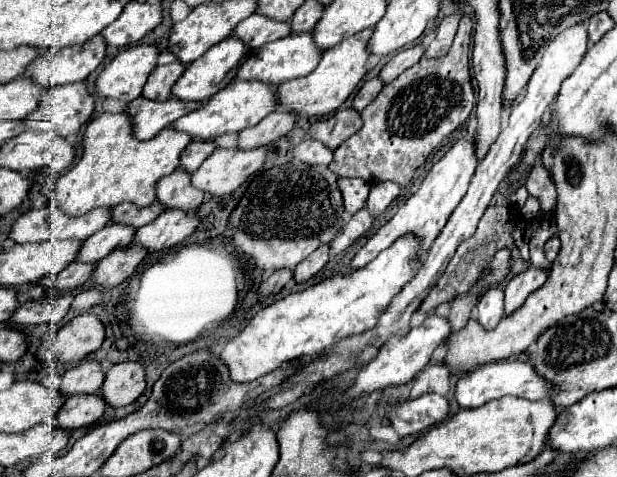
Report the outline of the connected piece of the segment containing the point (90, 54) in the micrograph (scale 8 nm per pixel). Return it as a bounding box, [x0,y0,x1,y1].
[27,35,107,87]

